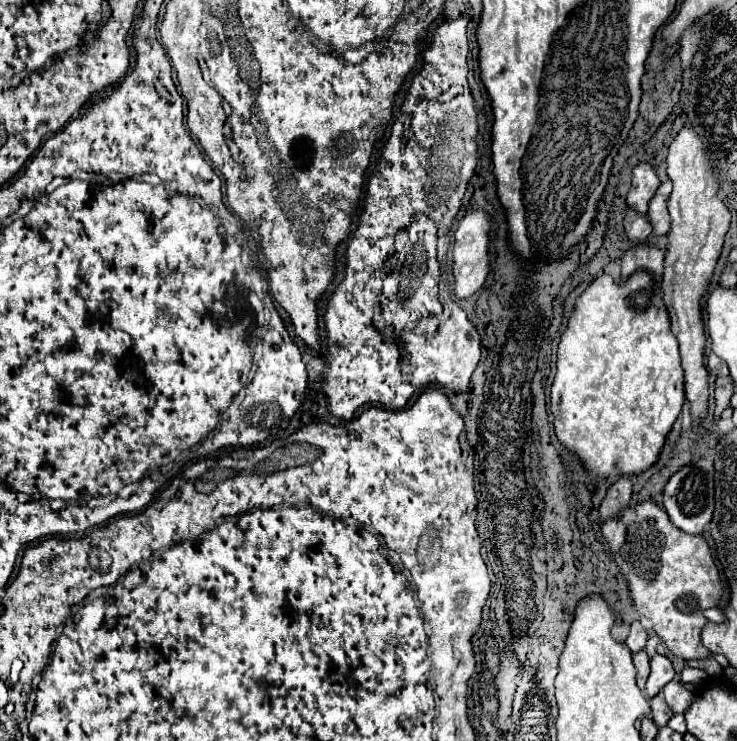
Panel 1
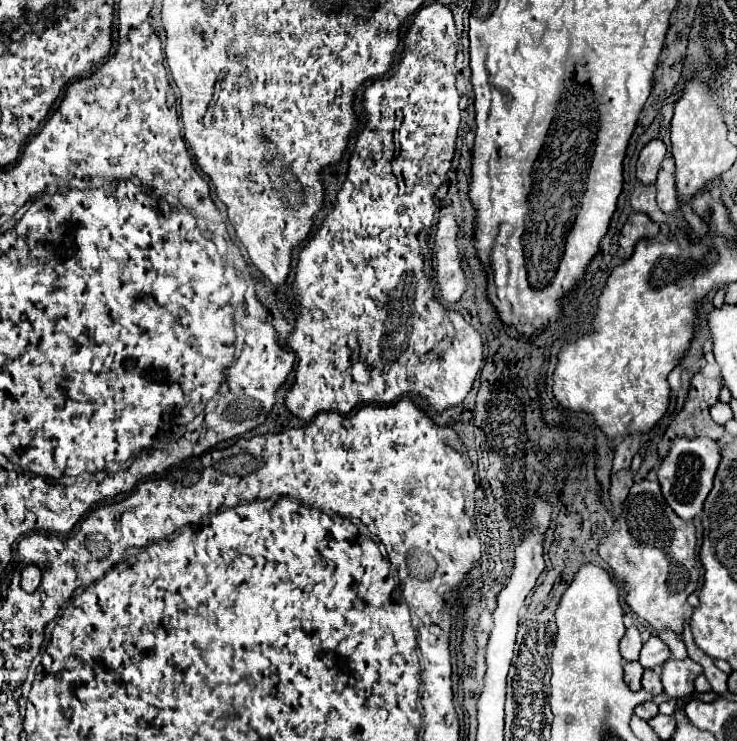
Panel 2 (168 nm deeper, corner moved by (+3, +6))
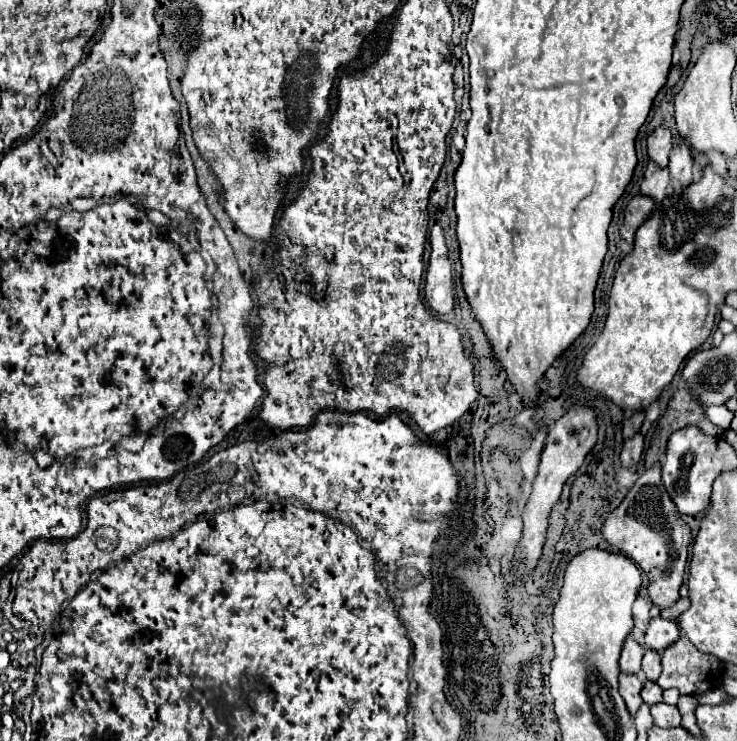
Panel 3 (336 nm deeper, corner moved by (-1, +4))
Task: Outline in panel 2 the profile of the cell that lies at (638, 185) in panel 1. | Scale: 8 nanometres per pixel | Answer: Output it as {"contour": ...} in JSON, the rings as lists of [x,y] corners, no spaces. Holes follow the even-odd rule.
{"contour":[[[651,140],[639,154],[639,160],[637,160],[637,178],[643,182],[643,184],[655,184],[655,178],[657,178],[657,172],[659,172],[659,166],[665,158],[665,144],[661,140]]]}

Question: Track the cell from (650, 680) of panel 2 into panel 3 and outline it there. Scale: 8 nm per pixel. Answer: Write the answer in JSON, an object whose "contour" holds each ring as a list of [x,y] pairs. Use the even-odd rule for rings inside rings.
{"contour":[[[645,646],[645,654],[643,654],[643,674],[653,682],[661,674],[661,654],[647,648],[647,646]]]}

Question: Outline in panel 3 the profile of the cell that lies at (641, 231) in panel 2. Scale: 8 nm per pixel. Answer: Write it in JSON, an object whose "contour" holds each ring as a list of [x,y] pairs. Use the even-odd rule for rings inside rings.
{"contour":[[[637,194],[629,200],[627,208],[625,208],[625,220],[623,220],[623,226],[621,226],[621,236],[633,244],[633,238],[635,238],[635,232],[637,228],[643,224],[643,220],[653,212],[655,208],[655,200],[649,198],[649,196],[643,196],[643,194]]]}

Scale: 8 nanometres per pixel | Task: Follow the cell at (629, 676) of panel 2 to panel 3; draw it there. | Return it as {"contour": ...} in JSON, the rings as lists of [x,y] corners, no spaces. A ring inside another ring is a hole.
{"contour":[[[619,674],[619,694],[623,696],[627,710],[631,716],[635,716],[635,712],[639,710],[639,706],[643,704],[639,692],[641,692],[641,678],[635,674]]]}

